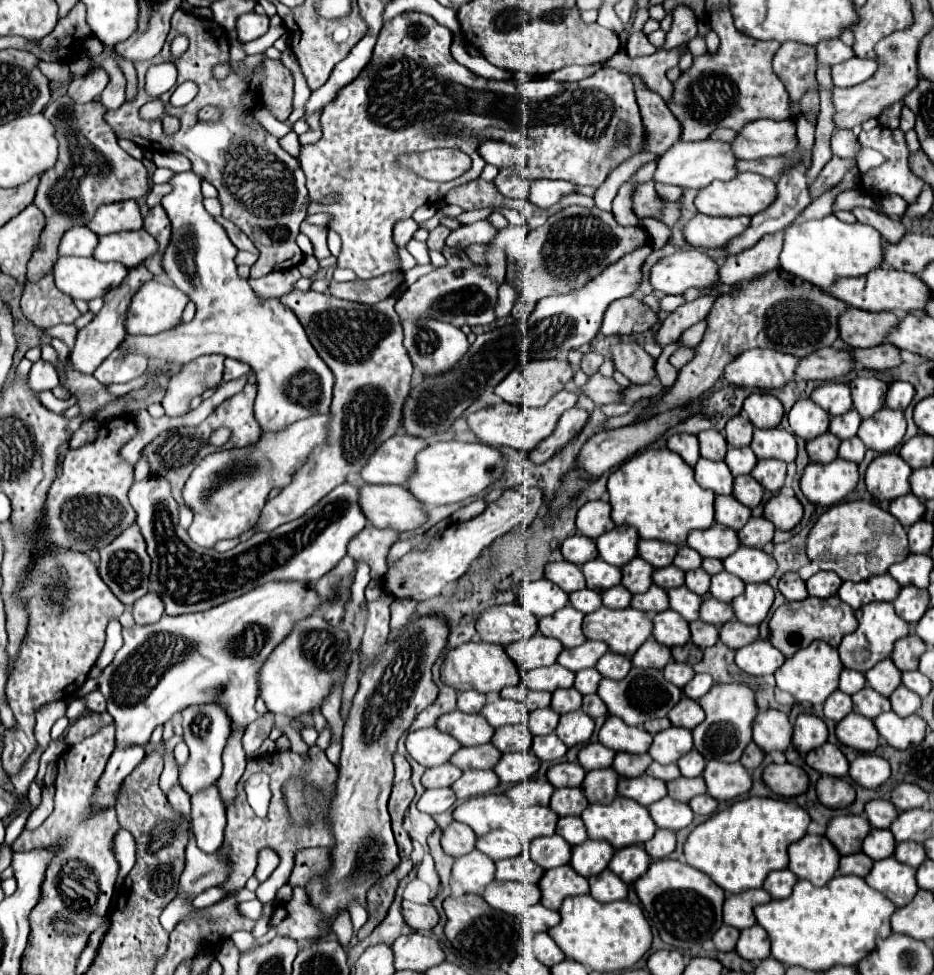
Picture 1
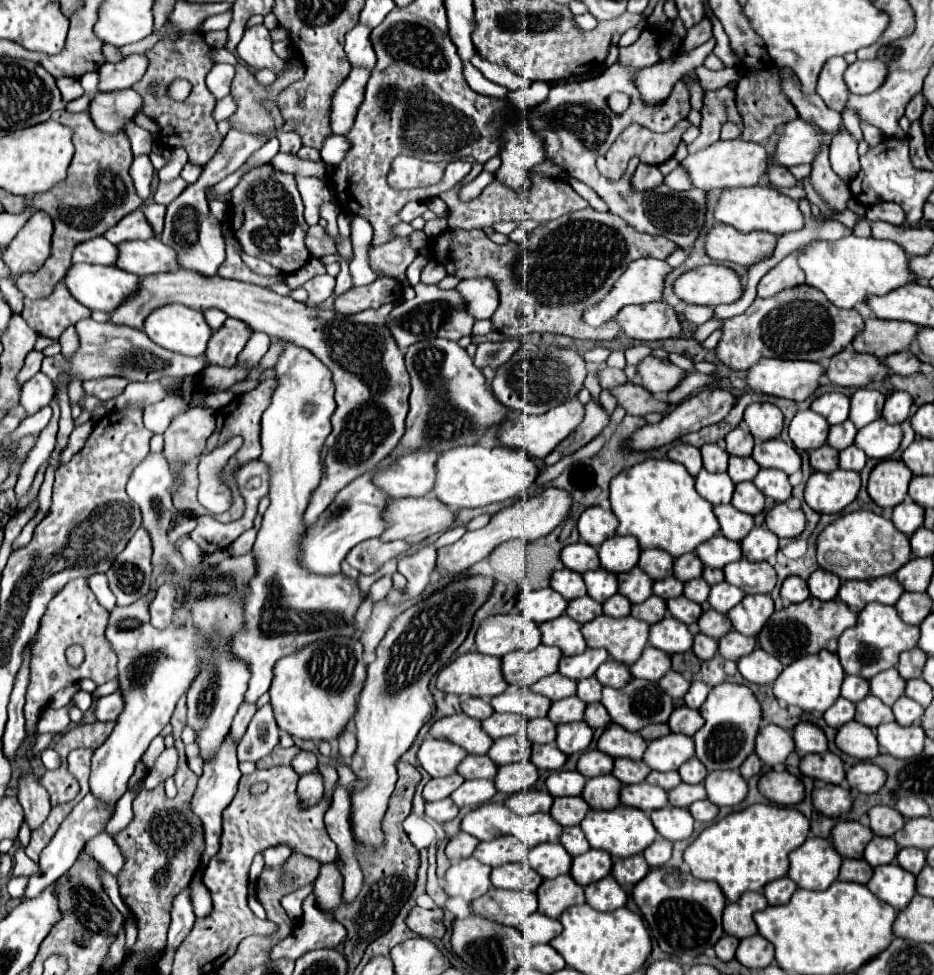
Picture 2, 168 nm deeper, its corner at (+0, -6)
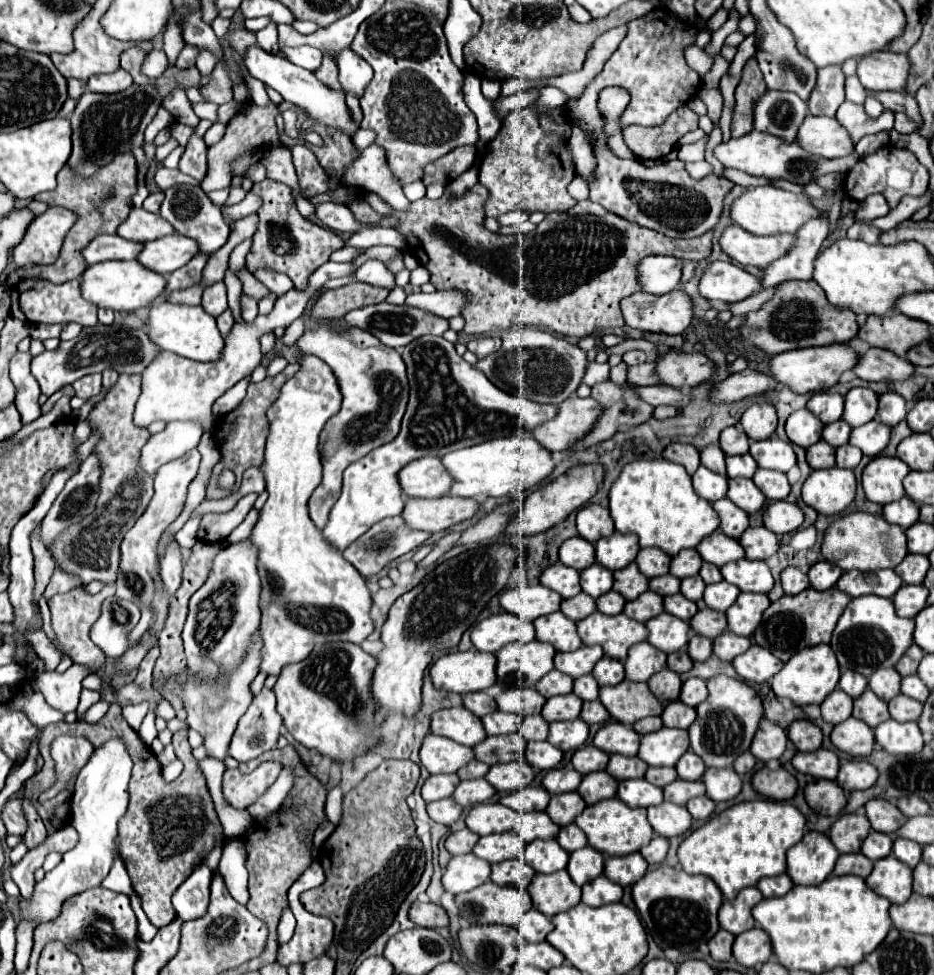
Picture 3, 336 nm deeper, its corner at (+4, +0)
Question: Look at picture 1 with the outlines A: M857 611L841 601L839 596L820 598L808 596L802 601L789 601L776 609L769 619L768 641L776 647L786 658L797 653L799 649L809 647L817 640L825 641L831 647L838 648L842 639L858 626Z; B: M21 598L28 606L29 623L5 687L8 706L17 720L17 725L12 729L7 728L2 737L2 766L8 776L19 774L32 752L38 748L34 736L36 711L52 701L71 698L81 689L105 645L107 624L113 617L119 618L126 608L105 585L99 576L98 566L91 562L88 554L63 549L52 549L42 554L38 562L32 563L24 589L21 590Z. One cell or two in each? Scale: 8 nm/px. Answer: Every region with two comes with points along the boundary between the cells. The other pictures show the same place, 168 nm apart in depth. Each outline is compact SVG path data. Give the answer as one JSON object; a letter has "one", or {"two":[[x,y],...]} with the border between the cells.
{"A":"one","B":"one"}

